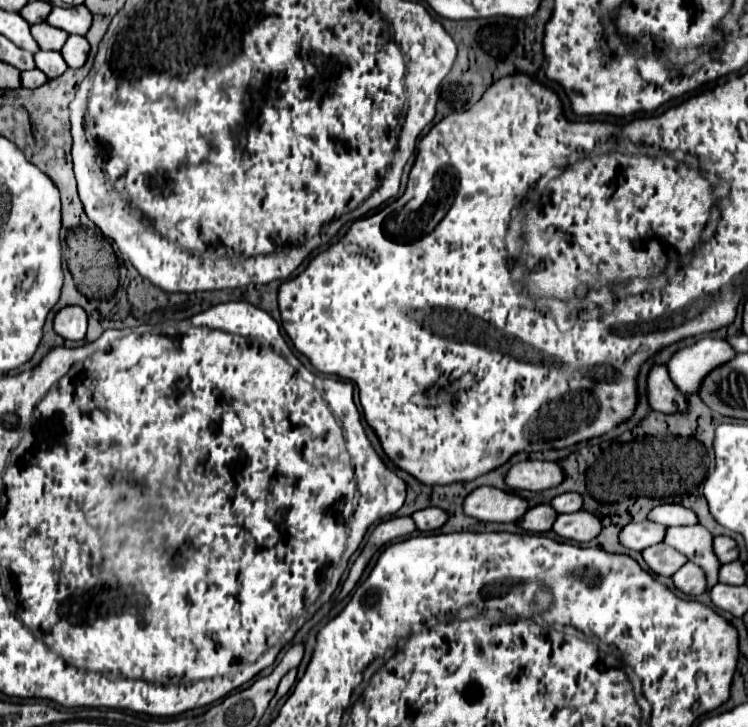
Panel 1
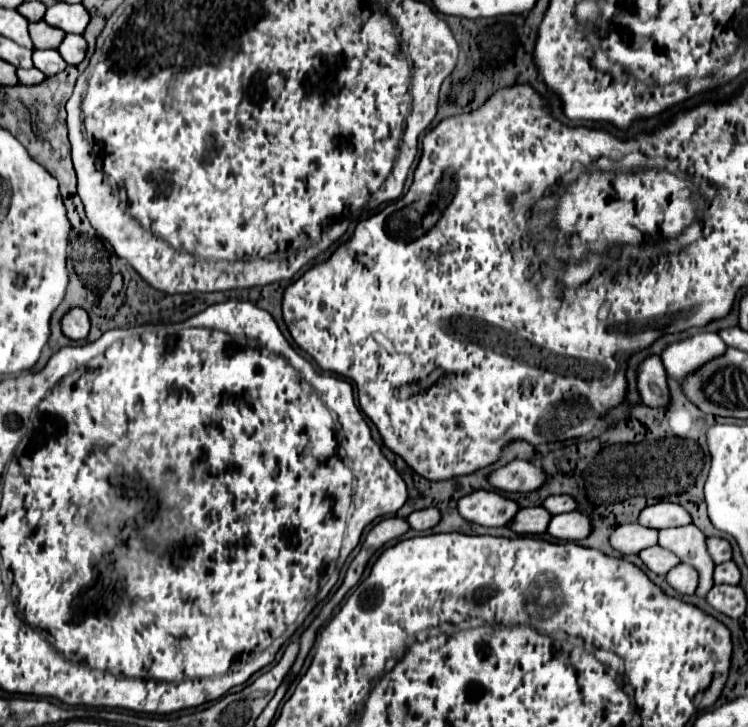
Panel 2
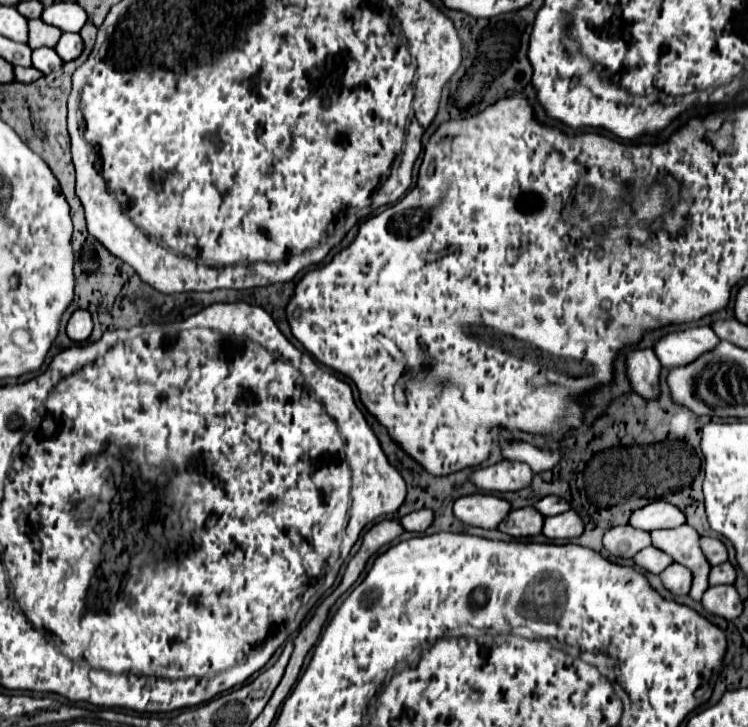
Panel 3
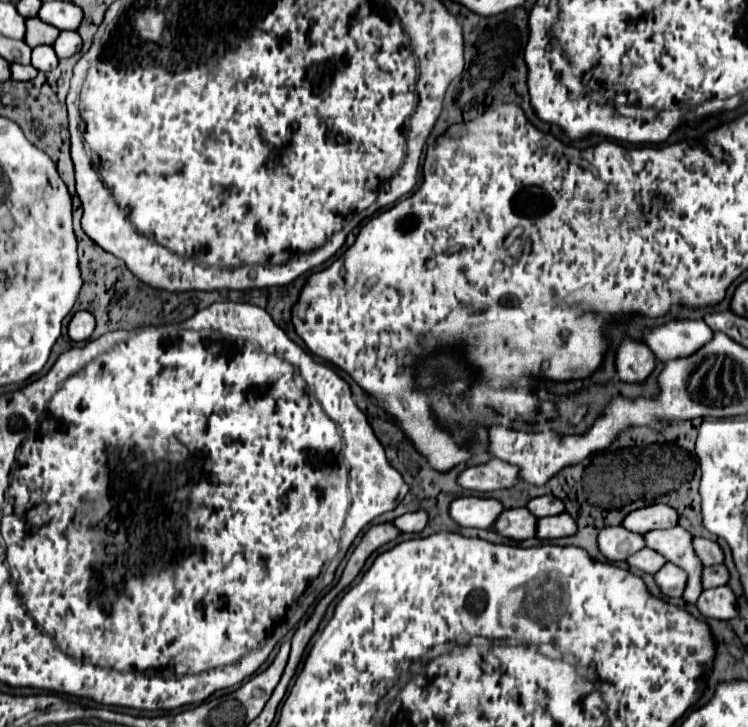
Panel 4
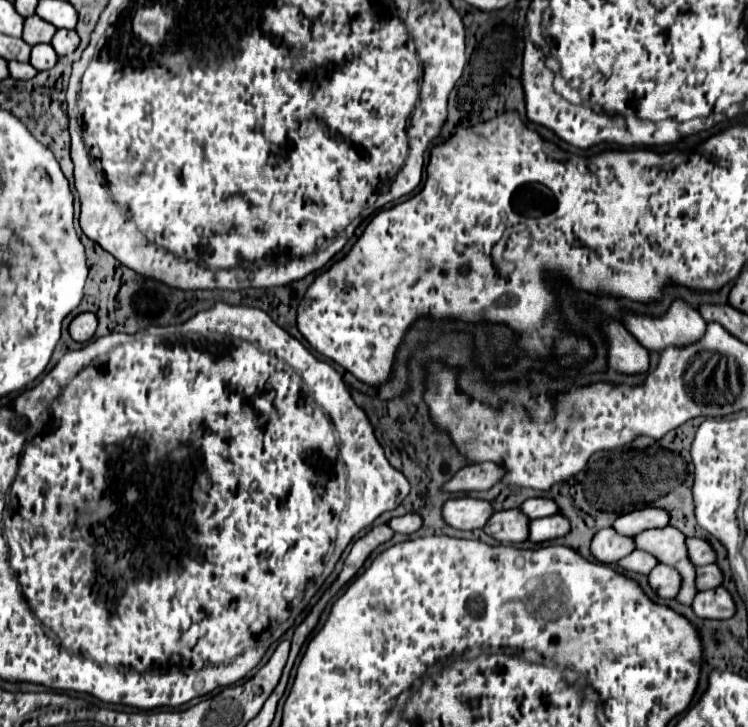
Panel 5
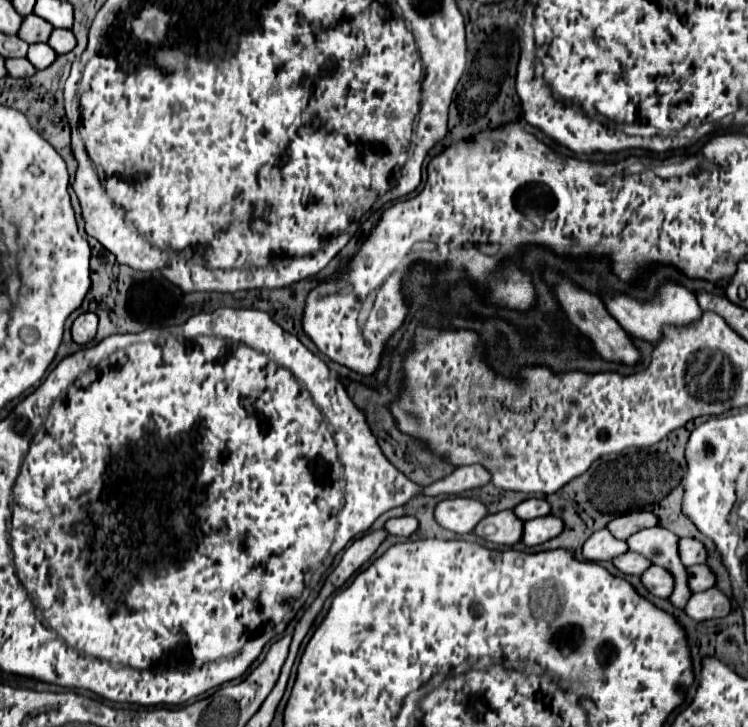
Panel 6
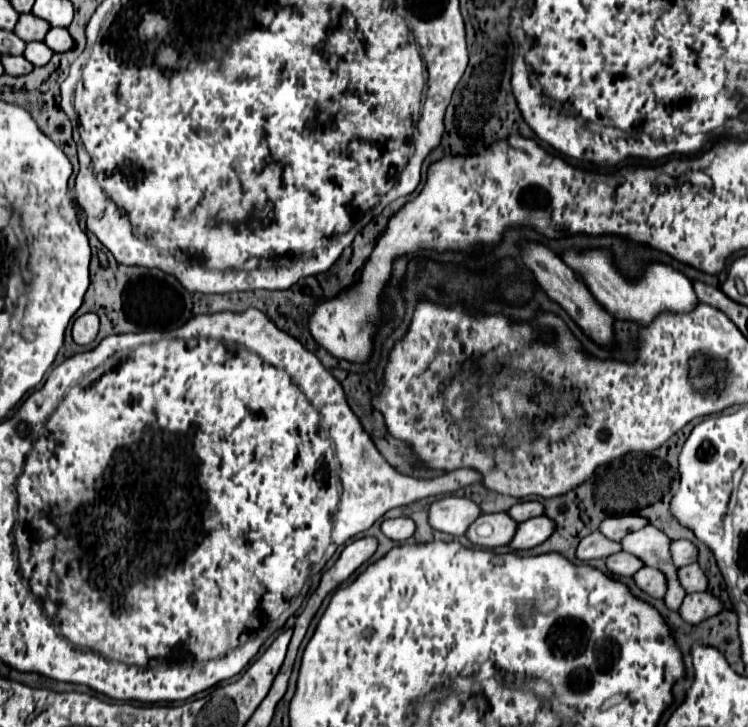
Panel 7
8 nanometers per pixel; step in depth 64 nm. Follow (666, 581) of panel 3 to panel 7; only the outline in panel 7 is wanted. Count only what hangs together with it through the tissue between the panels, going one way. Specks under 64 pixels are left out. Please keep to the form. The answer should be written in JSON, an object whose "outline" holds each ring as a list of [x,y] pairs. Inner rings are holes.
{"outline":[[[644,566],[640,568],[640,572],[636,572],[636,576],[632,576],[636,586],[646,592],[648,596],[652,598],[662,598],[664,592],[666,592],[666,578],[662,576],[660,570],[656,568],[650,568],[650,566]]]}

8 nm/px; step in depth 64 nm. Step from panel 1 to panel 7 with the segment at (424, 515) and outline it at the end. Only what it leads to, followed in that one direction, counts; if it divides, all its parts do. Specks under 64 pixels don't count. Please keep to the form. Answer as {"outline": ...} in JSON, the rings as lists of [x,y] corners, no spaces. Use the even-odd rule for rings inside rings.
{"outline":[[[394,518],[394,520],[384,520],[380,530],[386,538],[394,542],[404,542],[414,534],[414,522],[410,518]]]}

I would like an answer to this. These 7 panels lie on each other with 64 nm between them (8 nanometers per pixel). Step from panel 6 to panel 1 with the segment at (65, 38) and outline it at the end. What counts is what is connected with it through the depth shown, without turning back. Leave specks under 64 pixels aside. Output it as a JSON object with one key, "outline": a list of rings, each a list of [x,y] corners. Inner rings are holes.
{"outline":[[[68,36],[60,54],[64,56],[64,60],[70,68],[80,68],[88,58],[88,50],[90,50],[90,44],[84,36]]]}

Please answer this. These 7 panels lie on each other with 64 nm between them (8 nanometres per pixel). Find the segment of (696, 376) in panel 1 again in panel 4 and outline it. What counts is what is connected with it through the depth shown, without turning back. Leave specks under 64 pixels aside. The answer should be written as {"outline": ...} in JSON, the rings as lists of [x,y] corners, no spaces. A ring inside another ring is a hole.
{"outline":[[[672,320],[662,326],[644,328],[644,344],[656,354],[658,360],[666,362],[678,356],[690,356],[712,338],[712,330],[704,320]]]}

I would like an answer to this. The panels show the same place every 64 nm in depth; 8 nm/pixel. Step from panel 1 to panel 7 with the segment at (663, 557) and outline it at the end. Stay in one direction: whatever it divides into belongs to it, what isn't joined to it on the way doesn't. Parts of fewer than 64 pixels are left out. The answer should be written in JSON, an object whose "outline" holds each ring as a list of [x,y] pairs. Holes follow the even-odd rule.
{"outline":[[[616,552],[612,556],[606,558],[606,568],[614,574],[614,576],[632,576],[636,570],[640,570],[644,564],[628,554],[628,552]]]}

